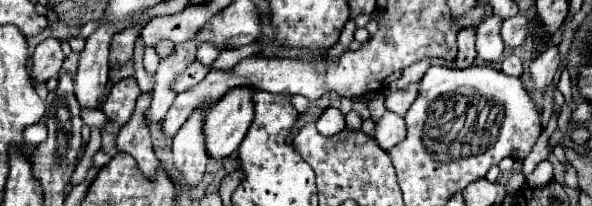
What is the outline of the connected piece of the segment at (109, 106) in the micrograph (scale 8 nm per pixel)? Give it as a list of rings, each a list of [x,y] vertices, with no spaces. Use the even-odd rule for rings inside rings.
[[[133,76],[123,78],[111,86],[109,96],[103,104],[103,112],[111,120],[111,126],[107,128],[109,132],[117,132],[131,118],[137,96],[139,96],[139,86]]]

